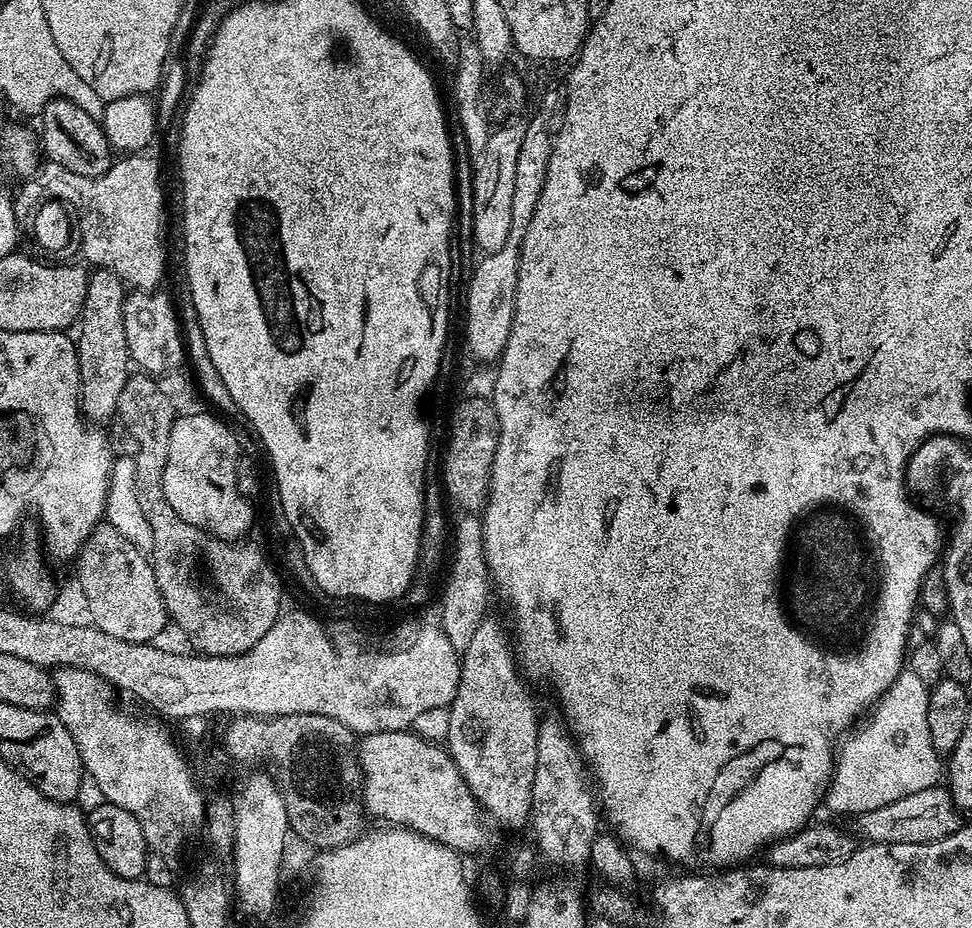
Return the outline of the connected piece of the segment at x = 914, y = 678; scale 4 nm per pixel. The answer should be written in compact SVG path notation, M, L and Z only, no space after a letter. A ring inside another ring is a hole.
M910 670L898 674L895 682L880 695L867 719L839 745L832 780L828 783L826 808L828 804L832 812L859 814L877 810L880 806L887 806L890 802L896 802L908 794L915 794L938 784L942 776L942 756L930 742L930 730L926 726L929 691L929 685L924 684L922 678L918 678L918 674Z

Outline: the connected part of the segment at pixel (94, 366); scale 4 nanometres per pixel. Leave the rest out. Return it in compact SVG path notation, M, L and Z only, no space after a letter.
M96 268L88 277L88 290L82 319L79 321L80 336L75 337L82 393L82 415L85 420L100 426L103 420L116 416L118 397L130 375L130 357L126 330L124 329L124 297L126 285L114 270Z

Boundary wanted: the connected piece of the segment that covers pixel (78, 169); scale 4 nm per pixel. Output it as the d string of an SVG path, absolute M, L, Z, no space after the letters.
M52 100L39 113L42 122L40 145L45 157L63 169L71 170L82 177L100 177L114 162L114 150L106 138L103 125L86 110L74 106L69 100Z

